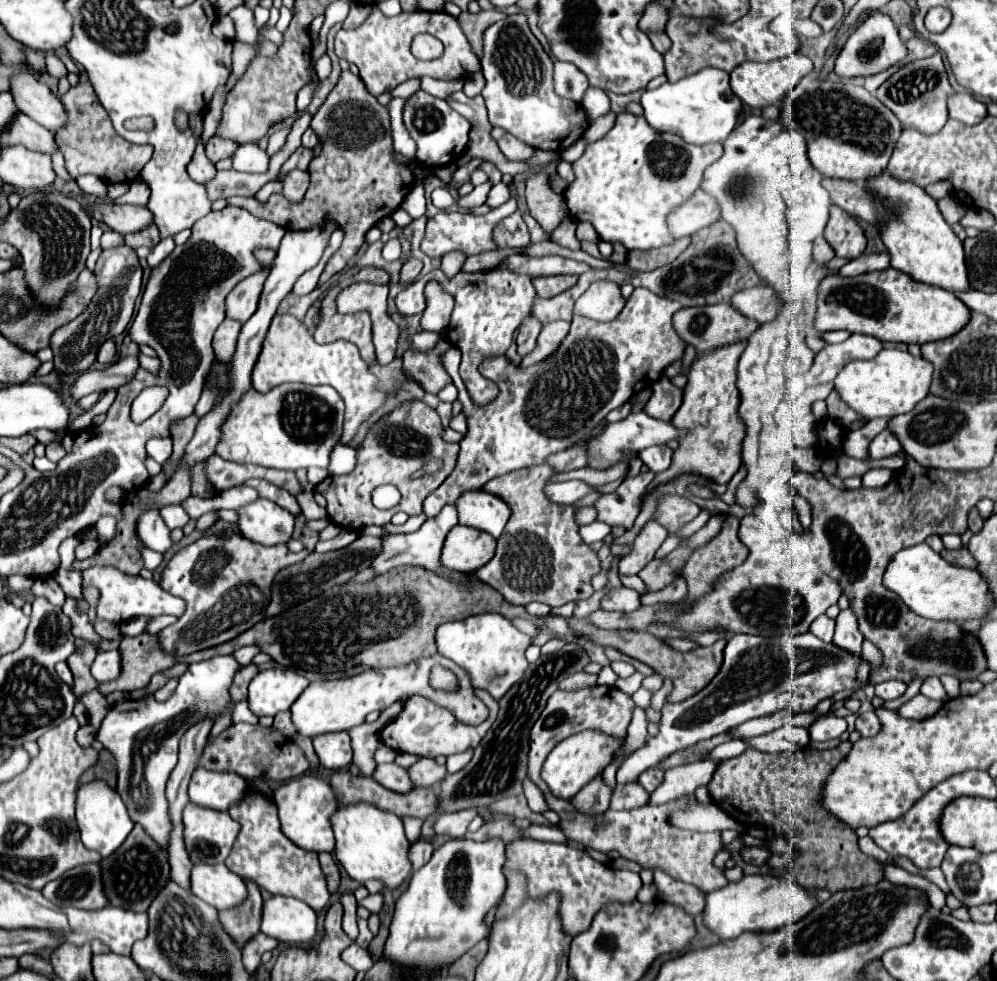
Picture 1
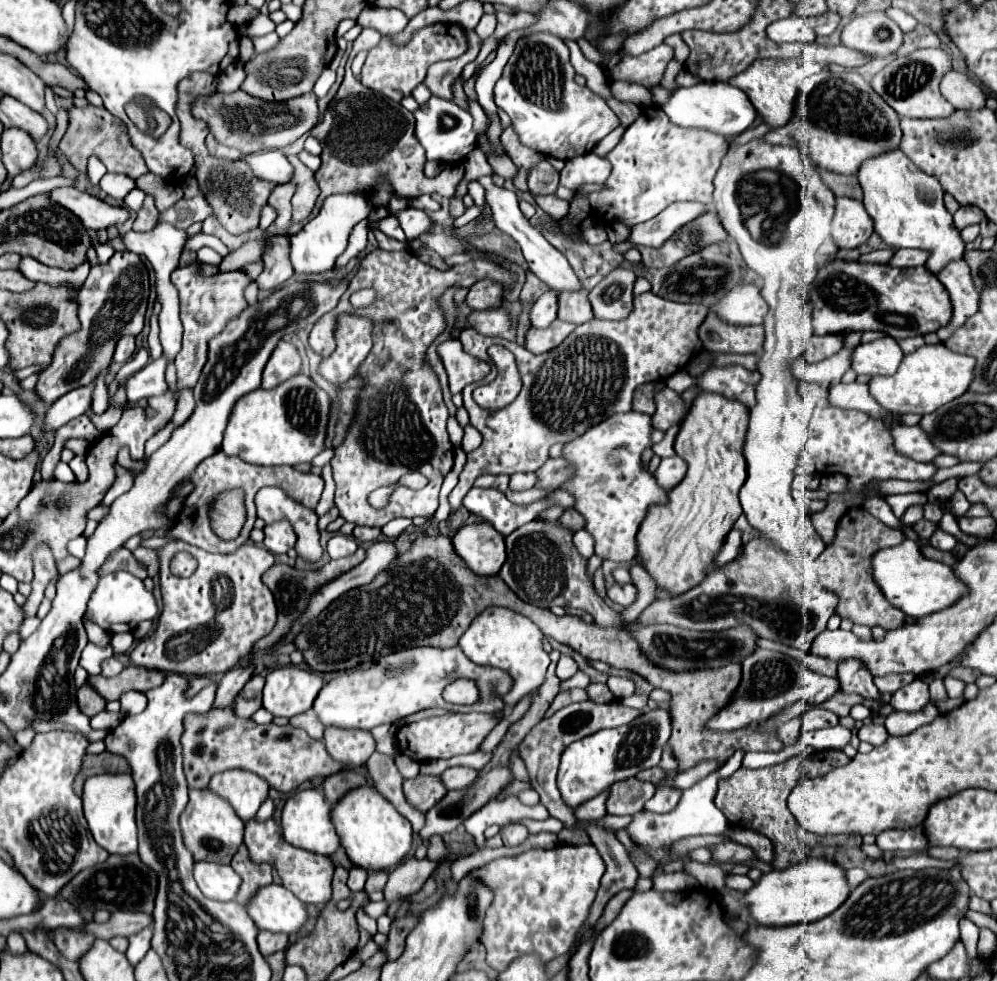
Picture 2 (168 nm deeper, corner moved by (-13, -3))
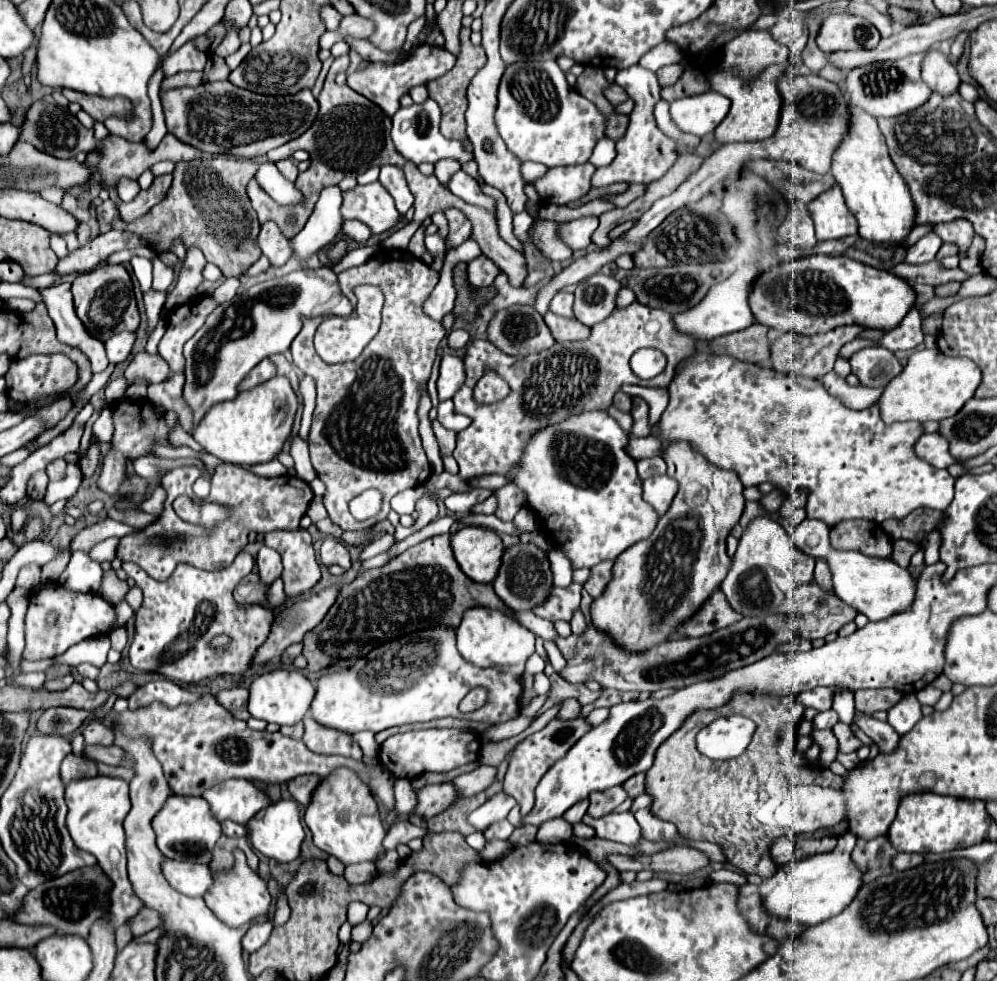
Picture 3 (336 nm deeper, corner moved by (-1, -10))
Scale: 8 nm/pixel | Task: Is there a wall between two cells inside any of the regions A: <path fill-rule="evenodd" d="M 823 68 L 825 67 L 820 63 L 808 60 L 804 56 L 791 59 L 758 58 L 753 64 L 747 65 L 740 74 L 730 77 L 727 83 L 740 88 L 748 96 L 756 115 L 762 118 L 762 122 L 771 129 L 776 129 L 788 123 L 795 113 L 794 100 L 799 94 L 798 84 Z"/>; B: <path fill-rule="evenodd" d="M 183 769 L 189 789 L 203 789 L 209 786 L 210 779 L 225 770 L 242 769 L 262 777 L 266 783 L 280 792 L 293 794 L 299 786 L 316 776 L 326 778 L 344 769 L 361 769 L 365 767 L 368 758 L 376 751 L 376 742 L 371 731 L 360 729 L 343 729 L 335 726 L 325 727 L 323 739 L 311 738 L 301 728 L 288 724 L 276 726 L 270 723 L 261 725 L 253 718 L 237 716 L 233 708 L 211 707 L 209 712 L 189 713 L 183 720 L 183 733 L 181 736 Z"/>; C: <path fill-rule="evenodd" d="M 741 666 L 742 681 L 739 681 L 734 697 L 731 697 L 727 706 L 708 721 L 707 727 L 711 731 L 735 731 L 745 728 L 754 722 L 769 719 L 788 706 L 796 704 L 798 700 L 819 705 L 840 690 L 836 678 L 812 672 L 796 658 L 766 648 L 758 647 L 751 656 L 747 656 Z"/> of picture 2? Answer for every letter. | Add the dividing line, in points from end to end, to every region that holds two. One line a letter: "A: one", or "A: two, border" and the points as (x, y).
A: one
B: two, border (323, 739), (325, 749), (335, 759), (346, 763), (350, 767)
C: one

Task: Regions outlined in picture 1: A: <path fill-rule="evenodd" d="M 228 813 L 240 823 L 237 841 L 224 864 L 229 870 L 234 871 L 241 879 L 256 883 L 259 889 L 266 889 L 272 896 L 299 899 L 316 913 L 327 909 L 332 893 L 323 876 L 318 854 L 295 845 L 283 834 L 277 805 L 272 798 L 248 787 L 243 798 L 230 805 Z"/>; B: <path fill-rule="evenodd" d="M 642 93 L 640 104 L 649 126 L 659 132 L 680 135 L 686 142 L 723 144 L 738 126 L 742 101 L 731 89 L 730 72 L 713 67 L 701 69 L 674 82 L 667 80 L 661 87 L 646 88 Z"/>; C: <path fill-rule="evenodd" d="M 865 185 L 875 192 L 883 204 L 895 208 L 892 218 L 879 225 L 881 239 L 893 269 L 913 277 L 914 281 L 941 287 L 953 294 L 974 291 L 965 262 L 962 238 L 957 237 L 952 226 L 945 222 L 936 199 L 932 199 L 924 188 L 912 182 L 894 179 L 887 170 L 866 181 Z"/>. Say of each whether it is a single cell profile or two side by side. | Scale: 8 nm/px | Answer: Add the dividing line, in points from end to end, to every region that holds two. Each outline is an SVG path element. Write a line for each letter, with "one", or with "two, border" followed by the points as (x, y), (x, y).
A: one
B: one
C: one

